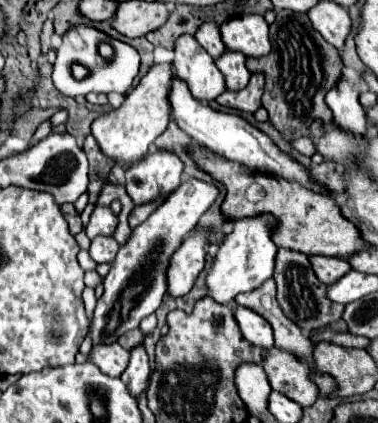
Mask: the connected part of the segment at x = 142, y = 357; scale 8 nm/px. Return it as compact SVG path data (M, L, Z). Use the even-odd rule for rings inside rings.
M144 345L130 349L130 363L120 377L136 397L146 389L146 383L150 377L150 361Z

